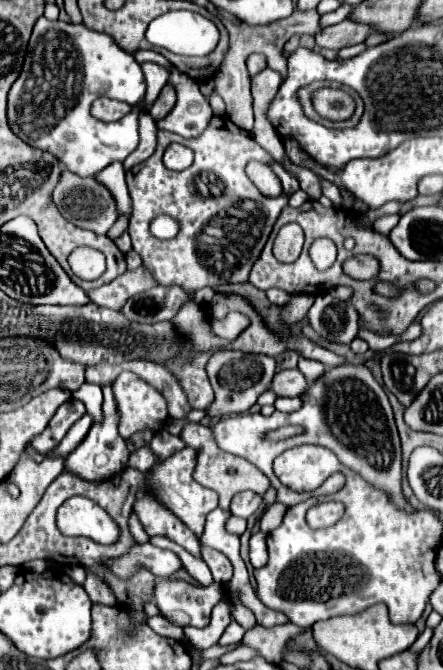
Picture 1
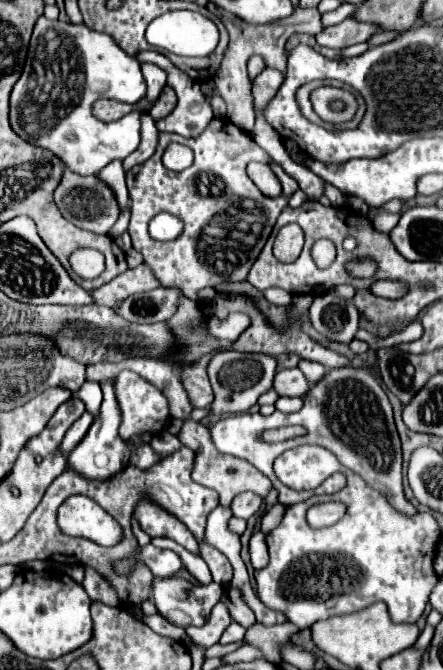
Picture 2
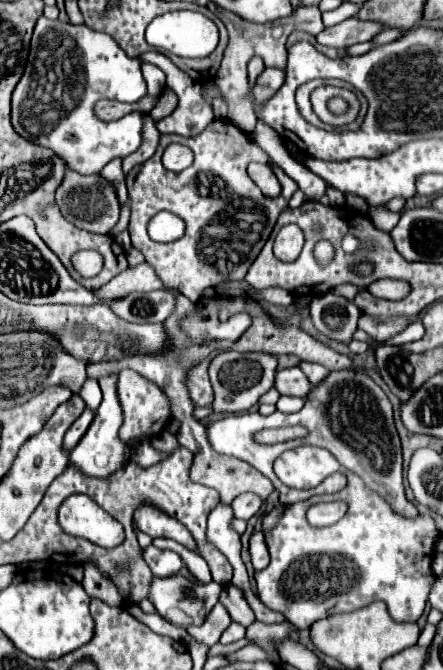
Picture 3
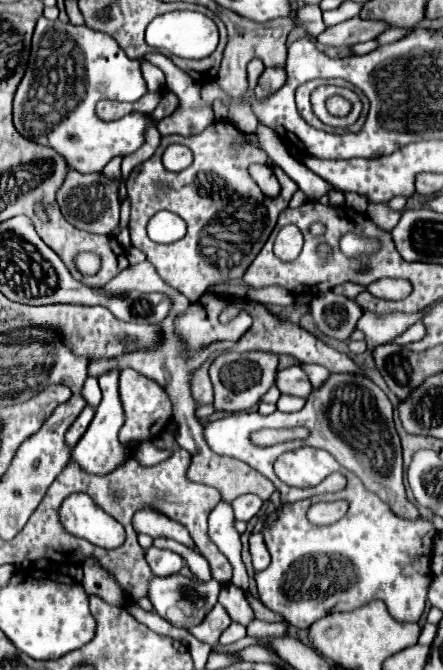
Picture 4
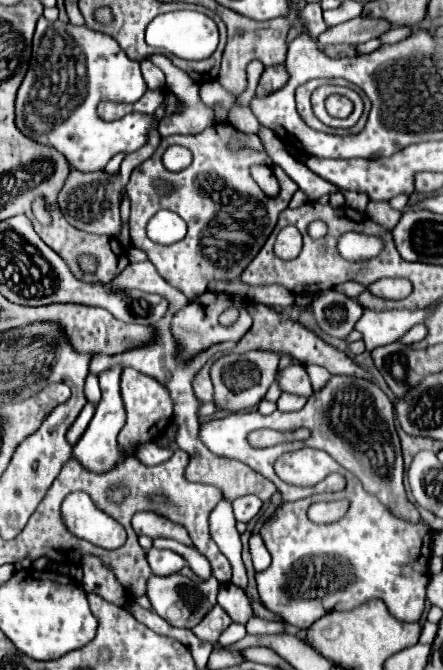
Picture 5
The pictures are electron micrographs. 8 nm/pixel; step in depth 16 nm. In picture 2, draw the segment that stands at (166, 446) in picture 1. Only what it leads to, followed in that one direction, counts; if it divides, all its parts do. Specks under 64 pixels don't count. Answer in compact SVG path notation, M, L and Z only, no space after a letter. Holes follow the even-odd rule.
M164 430L162 434L156 434L152 440L150 440L150 444L152 444L152 448L156 448L156 452L160 452L160 454L172 454L174 450L178 450L178 448L182 448L182 444L178 442L178 438L174 436L174 434L170 434L168 430Z

